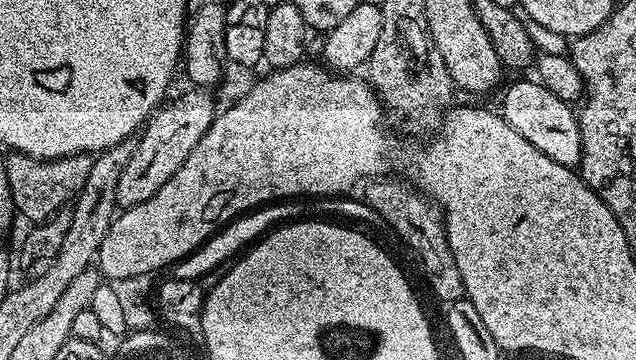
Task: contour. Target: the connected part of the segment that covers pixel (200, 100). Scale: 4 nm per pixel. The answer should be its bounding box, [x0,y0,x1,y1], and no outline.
[116,87,216,209]

